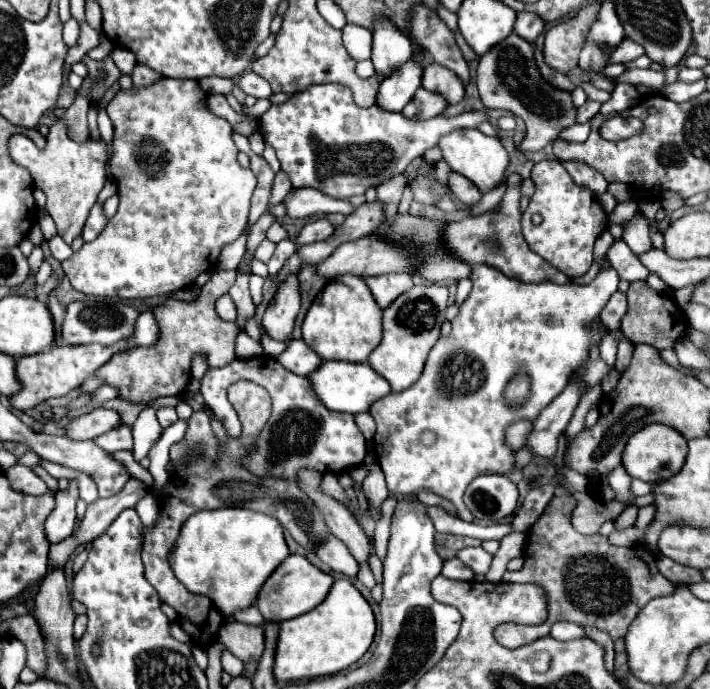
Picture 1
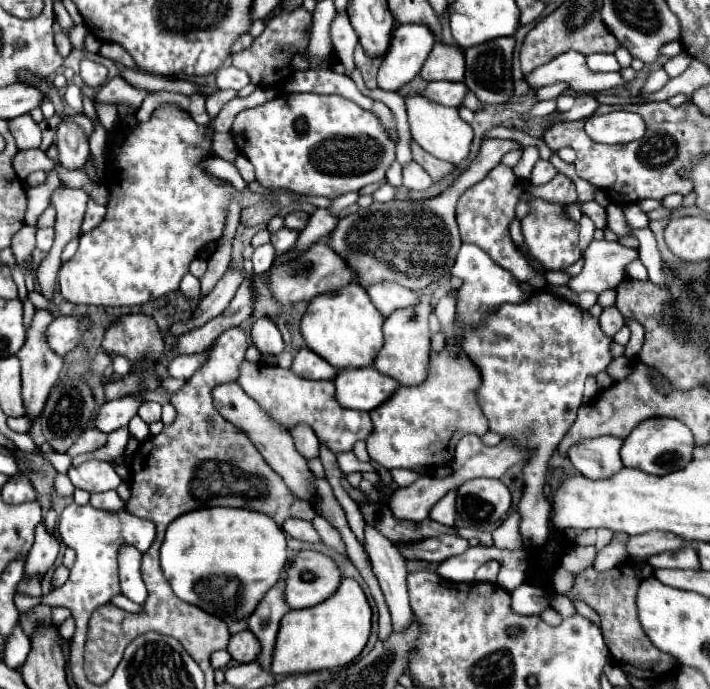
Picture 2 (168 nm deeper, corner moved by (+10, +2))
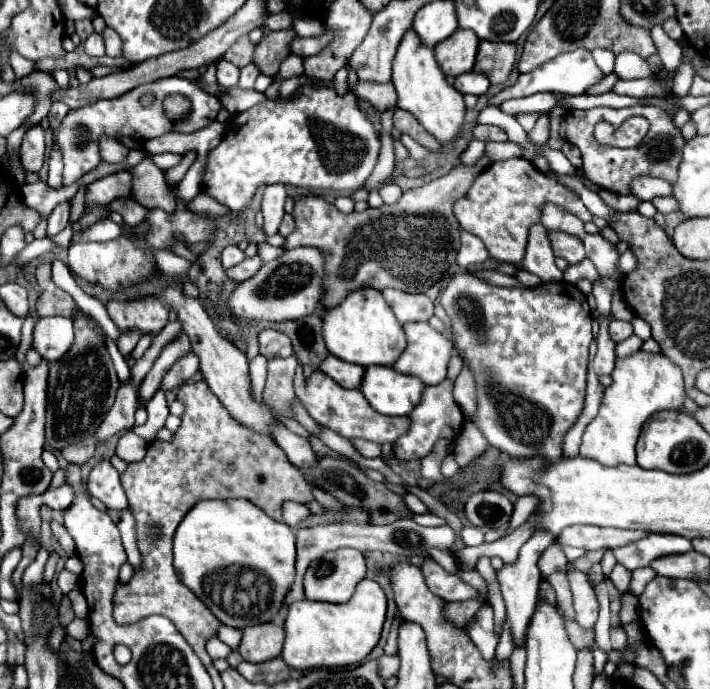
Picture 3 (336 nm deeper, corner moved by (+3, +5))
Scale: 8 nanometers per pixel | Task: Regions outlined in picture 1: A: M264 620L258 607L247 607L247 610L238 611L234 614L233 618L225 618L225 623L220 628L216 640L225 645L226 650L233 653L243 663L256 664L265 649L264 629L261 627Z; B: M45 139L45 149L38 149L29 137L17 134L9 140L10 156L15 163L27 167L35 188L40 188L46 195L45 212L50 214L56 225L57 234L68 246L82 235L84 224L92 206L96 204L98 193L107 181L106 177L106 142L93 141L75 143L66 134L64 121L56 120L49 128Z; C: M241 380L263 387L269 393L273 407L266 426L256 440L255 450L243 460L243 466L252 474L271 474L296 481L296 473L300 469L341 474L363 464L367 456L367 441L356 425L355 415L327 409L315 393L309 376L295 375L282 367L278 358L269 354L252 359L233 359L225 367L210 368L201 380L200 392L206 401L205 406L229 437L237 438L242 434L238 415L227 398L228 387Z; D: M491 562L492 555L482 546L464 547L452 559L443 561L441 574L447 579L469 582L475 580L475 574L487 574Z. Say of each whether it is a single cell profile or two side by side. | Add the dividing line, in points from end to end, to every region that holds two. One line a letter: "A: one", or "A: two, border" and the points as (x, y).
A: two, border (233, 617), (235, 620), (246, 624), (260, 625)
B: one
C: one
D: two, border (455, 557), (462, 560), (475, 573)

